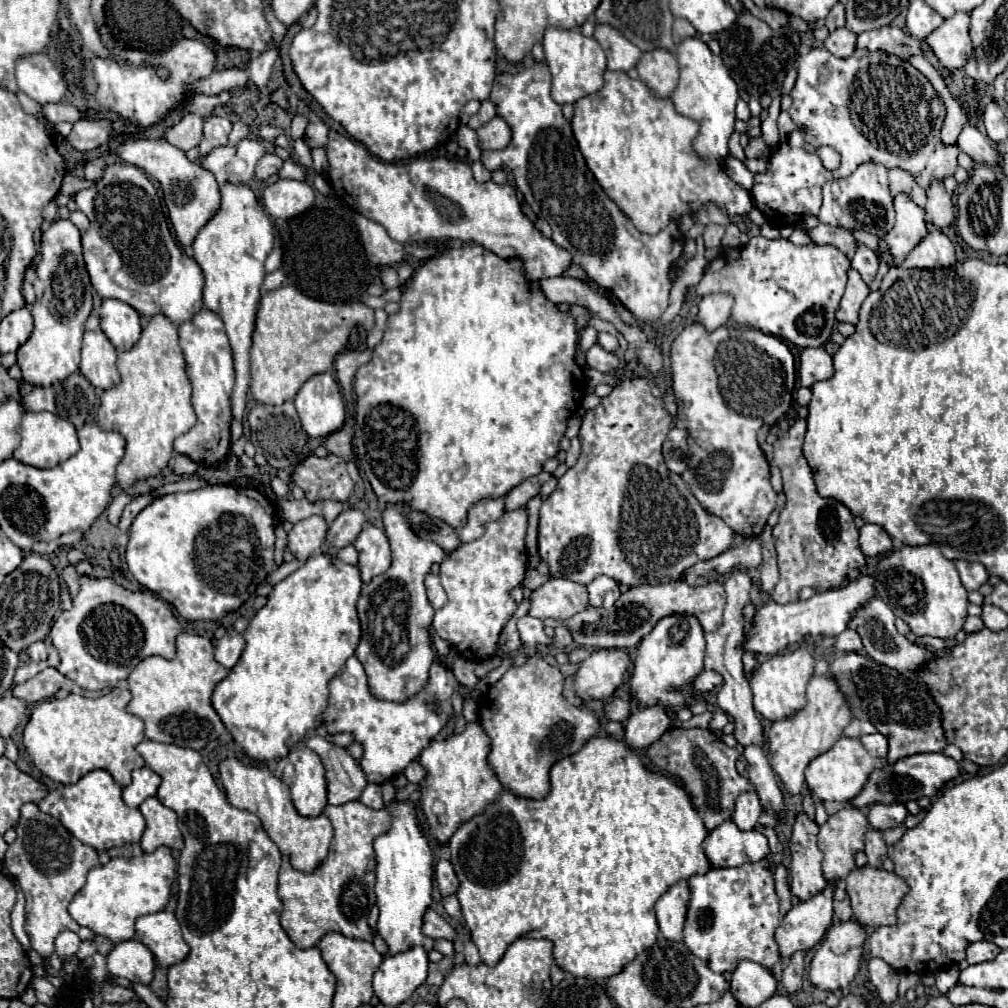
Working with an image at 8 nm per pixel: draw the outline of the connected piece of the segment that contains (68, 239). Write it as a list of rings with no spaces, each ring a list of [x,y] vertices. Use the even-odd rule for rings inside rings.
[[[58,218],[42,234],[36,274],[36,302],[32,306],[34,330],[26,344],[18,348],[18,366],[22,370],[22,378],[32,386],[50,386],[66,380],[76,372],[76,368],[80,368],[76,366],[76,360],[80,362],[84,322],[92,310],[92,286],[82,258],[80,232],[70,220]]]

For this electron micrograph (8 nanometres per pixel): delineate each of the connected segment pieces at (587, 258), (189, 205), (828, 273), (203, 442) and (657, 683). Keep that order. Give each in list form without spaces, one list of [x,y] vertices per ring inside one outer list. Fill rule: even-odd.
[[[546,64],[528,66],[516,74],[500,74],[494,80],[494,88],[490,92],[490,100],[496,106],[496,114],[502,116],[512,128],[512,142],[498,152],[482,152],[482,164],[494,170],[510,170],[514,174],[514,182],[518,190],[522,190],[524,200],[534,210],[538,218],[544,218],[552,228],[552,242],[572,254],[572,262],[580,266],[586,276],[596,282],[600,288],[612,292],[640,322],[652,324],[662,316],[662,312],[670,304],[670,288],[672,288],[672,268],[674,262],[682,256],[684,238],[678,226],[664,228],[656,236],[642,234],[634,228],[634,224],[620,212],[620,208],[606,196],[600,188],[592,172],[588,170],[584,156],[578,150],[574,140],[570,122],[564,120],[562,108],[550,96],[550,72]]]
[[[164,138],[160,140],[126,140],[116,148],[118,156],[144,170],[148,176],[156,178],[162,184],[164,190],[164,202],[168,206],[170,222],[176,230],[176,238],[182,246],[188,246],[194,242],[194,236],[200,232],[200,228],[218,212],[220,204],[220,186],[214,180],[214,174],[200,166],[200,162],[190,162],[186,154],[172,144],[168,144]]]
[[[764,236],[750,238],[750,242],[740,248],[726,248],[714,258],[696,286],[698,294],[712,294],[712,292],[726,292],[734,296],[732,320],[742,326],[750,326],[754,330],[762,330],[766,334],[778,336],[782,340],[792,342],[794,346],[802,348],[820,348],[830,340],[830,334],[836,326],[834,312],[838,310],[844,286],[846,286],[846,272],[850,270],[850,260],[846,254],[838,252],[832,246],[794,246],[790,240],[778,238],[768,240]]]
[[[200,310],[192,320],[180,324],[178,342],[186,360],[186,374],[192,382],[192,406],[196,410],[198,422],[192,430],[182,434],[174,442],[174,452],[188,456],[196,464],[216,466],[224,462],[230,452],[230,394],[234,386],[234,362],[228,336],[218,314],[210,310]]]
[[[674,614],[662,618],[654,630],[642,638],[638,646],[638,654],[634,660],[634,672],[630,676],[628,688],[640,706],[662,704],[666,712],[674,714],[680,708],[686,708],[696,698],[706,698],[708,692],[696,692],[692,688],[694,678],[704,668],[706,640],[700,622],[694,616]]]

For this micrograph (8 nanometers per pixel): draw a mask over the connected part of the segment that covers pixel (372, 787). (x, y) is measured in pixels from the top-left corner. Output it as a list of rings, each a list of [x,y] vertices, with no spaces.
[[[368,784],[366,790],[362,792],[360,802],[366,804],[368,808],[372,808],[372,810],[382,810],[384,802],[382,802],[382,790],[380,790],[380,786],[378,784]]]

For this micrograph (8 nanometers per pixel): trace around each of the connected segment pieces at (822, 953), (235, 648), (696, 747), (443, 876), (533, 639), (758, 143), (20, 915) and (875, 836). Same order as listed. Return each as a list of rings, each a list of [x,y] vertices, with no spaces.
[[[842,922],[836,924],[828,930],[826,938],[822,940],[820,948],[816,950],[812,962],[810,962],[810,972],[808,978],[810,982],[820,988],[820,990],[840,990],[842,984],[850,984],[854,980],[854,976],[860,970],[860,960],[862,960],[862,946],[864,946],[864,930],[860,924],[856,922]]]
[[[228,630],[218,642],[216,642],[216,648],[214,648],[214,658],[216,658],[216,662],[220,662],[224,668],[232,668],[236,662],[238,662],[238,658],[240,658],[240,654],[242,654],[242,650],[244,650],[244,636],[242,634],[238,634],[236,630]]]
[[[670,728],[662,734],[658,742],[646,748],[646,758],[652,764],[650,768],[656,768],[680,780],[680,784],[688,790],[692,806],[698,810],[708,832],[732,818],[734,802],[742,792],[754,790],[754,786],[744,776],[740,776],[734,766],[736,760],[740,758],[740,752],[736,748],[728,748],[710,730]]]
[[[440,860],[436,864],[436,882],[438,882],[438,890],[442,896],[452,896],[458,890],[458,878],[452,870],[452,864],[448,860]]]
[[[528,614],[518,620],[518,632],[520,632],[520,638],[522,638],[524,646],[536,646],[536,644],[550,645],[552,642],[552,638],[544,634],[542,620],[532,618]]]
[[[758,136],[758,138],[750,138],[750,144],[746,146],[746,156],[748,158],[768,158],[770,156],[770,148],[766,146],[766,142]]]
[[[15,882],[15,889],[17,891],[17,898],[11,912],[11,928],[17,940],[27,951],[31,944],[29,936],[25,931],[25,896],[17,882]]]
[[[868,828],[866,836],[866,856],[868,856],[868,864],[874,868],[882,868],[882,862],[886,860],[886,842],[884,842],[884,834],[880,830]]]

